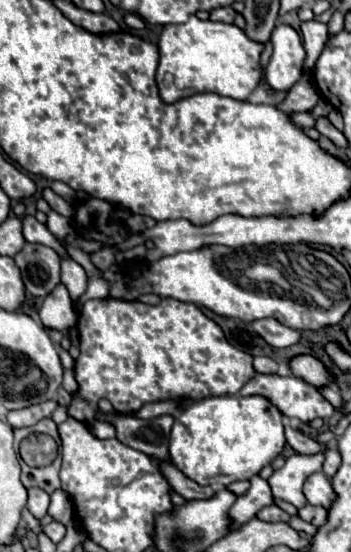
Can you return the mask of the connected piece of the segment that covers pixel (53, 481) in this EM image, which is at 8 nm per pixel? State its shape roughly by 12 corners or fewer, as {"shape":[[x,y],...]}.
{"shape":[[61,456],[49,466],[21,464],[25,488],[37,486],[51,494],[61,486]]}

